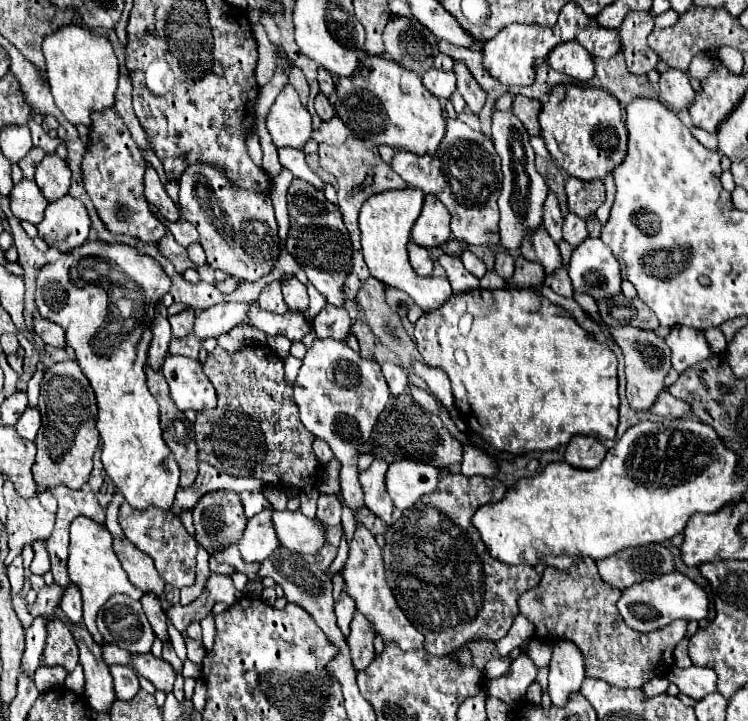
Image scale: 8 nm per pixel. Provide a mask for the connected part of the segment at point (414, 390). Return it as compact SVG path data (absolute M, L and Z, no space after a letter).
M411 386L411 388L409 388L409 394L411 394L411 398L413 398L417 404L421 404L425 410L431 410L431 412L435 412L435 414L439 412L439 410L437 410L437 408L439 408L439 406L437 406L437 400L435 400L429 392L425 392L423 388Z

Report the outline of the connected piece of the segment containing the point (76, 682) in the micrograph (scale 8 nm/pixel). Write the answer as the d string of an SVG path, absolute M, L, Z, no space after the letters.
M77 666L67 678L65 678L65 686L77 694L83 692L83 686L85 686L85 678L83 678L83 670L81 666Z

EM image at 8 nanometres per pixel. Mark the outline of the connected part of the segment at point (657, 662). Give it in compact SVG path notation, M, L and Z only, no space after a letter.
M579 558L575 566L559 570L547 566L541 586L519 598L521 614L535 624L535 636L565 636L579 646L585 658L587 676L605 680L619 688L641 688L653 676L667 676L673 668L673 648L685 636L687 622L675 620L649 634L631 630L617 612L621 590L605 584L591 558Z

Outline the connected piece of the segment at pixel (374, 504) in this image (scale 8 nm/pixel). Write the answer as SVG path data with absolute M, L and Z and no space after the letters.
M375 460L365 472L361 472L359 482L361 482L361 490L363 490L365 508L369 508L385 524L391 524L393 502L391 502L391 498L387 498L387 492L383 486L383 474L385 474L387 466L389 464L383 460Z

